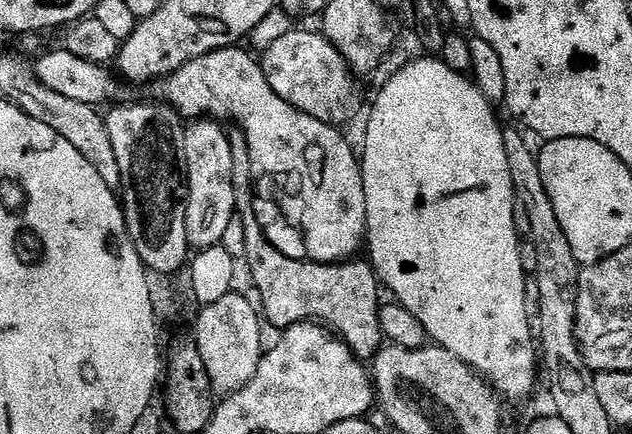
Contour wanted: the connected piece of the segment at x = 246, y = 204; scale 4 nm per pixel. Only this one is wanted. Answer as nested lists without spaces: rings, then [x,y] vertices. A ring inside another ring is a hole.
[[[236,127],[228,130],[233,156],[233,182],[237,192],[236,214],[243,219],[246,236],[246,255],[249,273],[253,276],[251,285],[259,289],[262,295],[260,308],[266,322],[274,324],[282,331],[300,321],[312,321],[328,327],[341,340],[346,341],[349,350],[362,363],[372,362],[373,356],[383,348],[381,336],[381,298],[379,278],[372,264],[365,259],[350,259],[335,265],[320,265],[297,257],[288,257],[280,253],[269,242],[267,234],[261,230],[261,221],[257,218],[257,209],[253,206],[253,160],[247,147],[243,131]]]

